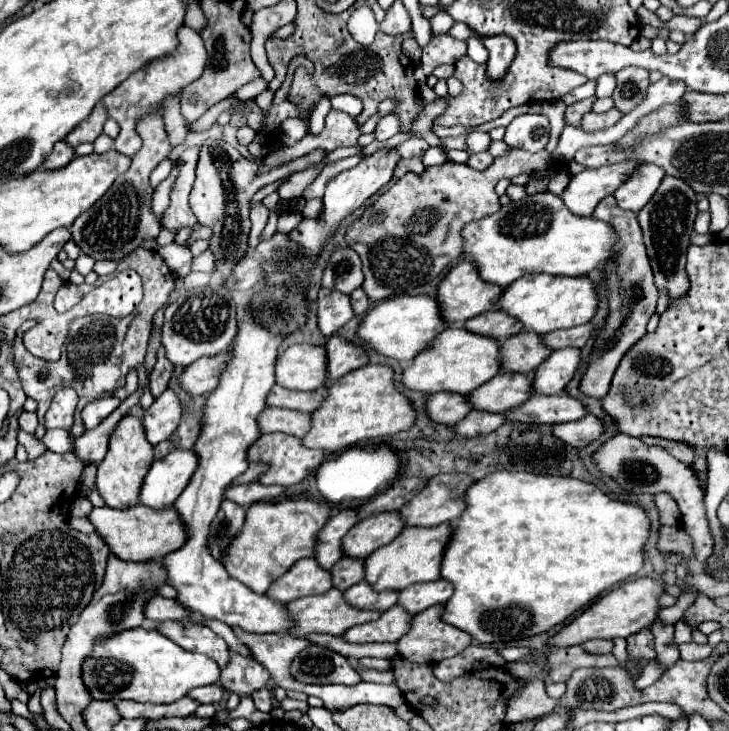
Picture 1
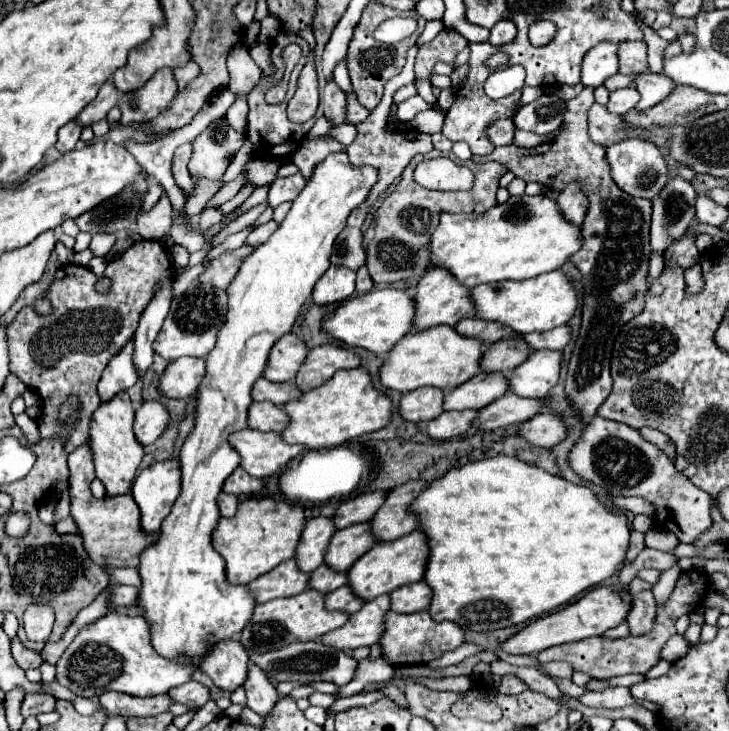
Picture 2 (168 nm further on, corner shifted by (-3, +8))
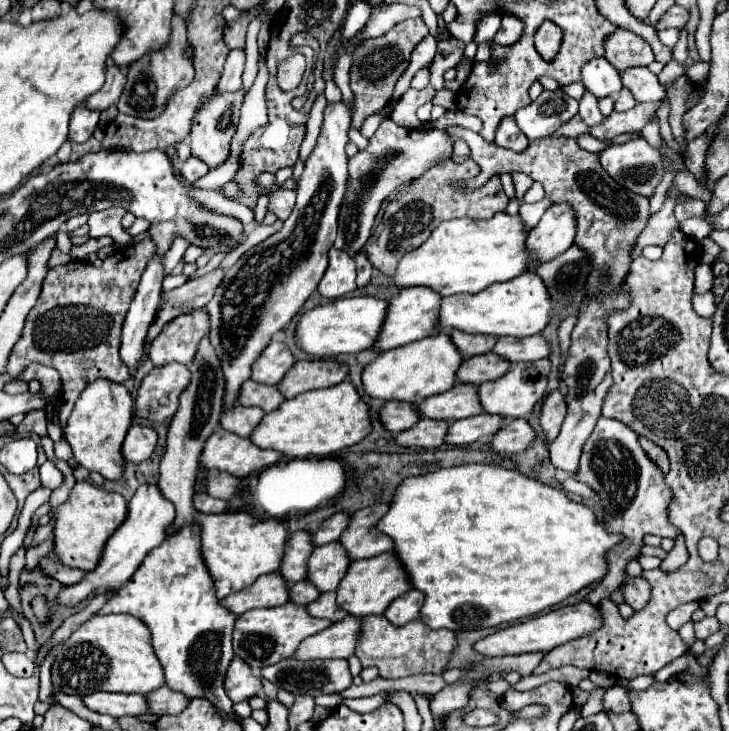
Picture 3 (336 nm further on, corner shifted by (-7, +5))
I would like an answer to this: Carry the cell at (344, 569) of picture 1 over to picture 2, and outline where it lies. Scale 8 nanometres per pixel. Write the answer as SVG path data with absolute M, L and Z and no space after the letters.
M320 565L316 571L310 573L310 589L316 589L320 593L330 593L342 585L346 585L346 575L344 573L336 573L332 569L328 569L326 565Z

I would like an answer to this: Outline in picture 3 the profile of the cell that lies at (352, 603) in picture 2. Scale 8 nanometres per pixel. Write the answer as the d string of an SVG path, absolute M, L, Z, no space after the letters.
M324 592L318 596L318 600L308 604L308 612L316 618L328 618L332 622L338 622L348 616L348 612L340 610L336 606L336 592Z

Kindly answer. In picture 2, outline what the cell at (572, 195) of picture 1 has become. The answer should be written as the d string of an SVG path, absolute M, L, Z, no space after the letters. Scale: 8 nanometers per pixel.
M570 183L566 189L560 191L556 205L560 207L564 219L570 219L572 225L582 225L588 207L588 197L582 193L580 187L576 187L576 183Z

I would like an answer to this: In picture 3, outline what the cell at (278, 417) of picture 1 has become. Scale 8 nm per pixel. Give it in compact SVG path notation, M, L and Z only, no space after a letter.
M234 406L232 410L228 410L228 412L222 414L220 426L222 426L224 430L230 430L230 432L242 436L242 438L248 438L248 436L254 432L254 428L262 422L264 414L266 414L266 412L260 410L260 408L256 408L256 406L254 406L254 408Z

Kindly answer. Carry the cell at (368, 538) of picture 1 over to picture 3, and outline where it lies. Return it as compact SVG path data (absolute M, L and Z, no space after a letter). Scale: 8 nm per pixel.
M340 542L318 546L308 560L308 578L316 584L320 592L336 590L350 562L352 560Z

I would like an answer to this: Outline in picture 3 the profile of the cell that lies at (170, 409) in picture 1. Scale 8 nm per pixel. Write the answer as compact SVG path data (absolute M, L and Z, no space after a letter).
M132 424L128 430L128 436L122 444L122 454L126 462L142 462L150 458L158 442L158 434L154 428L144 424Z

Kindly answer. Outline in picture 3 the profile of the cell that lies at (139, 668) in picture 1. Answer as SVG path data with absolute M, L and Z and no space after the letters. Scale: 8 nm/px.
M118 614L118 616L92 616L86 620L80 628L72 632L72 636L58 648L54 656L54 666L52 666L52 684L56 690L64 694L76 694L80 698L92 694L92 692L126 692L126 694L150 694L164 686L164 668L160 666L152 642L150 642L150 630L144 622Z

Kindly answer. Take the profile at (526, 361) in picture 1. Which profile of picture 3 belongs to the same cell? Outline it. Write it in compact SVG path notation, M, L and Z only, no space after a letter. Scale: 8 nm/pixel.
M494 352L466 358L458 370L458 380L468 382L474 386L480 386L480 382L488 382L494 378L500 378L508 372L510 362Z

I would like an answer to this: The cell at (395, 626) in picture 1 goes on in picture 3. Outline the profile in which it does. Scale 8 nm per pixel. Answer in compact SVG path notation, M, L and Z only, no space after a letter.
M348 616L330 628L306 638L296 650L300 660L328 660L328 658L350 658L356 650L356 642L362 634L362 618Z

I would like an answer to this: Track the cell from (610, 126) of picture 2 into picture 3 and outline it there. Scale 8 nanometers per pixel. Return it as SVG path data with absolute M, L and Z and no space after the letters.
M584 94L582 96L582 100L580 100L580 112L578 112L580 116L582 116L582 120L588 124L588 126L598 126L600 122L604 122L604 116L600 114L600 110L598 110L598 106L596 106L596 96L592 96L592 94Z

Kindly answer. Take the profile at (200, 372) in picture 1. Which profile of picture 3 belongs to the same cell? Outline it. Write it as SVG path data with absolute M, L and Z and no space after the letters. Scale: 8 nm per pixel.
M164 364L154 368L140 384L136 396L136 412L152 422L162 422L174 416L178 398L190 384L190 370L184 364Z

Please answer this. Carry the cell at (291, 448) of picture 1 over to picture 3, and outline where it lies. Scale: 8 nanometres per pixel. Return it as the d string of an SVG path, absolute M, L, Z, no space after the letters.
M216 428L204 444L200 464L248 478L274 466L280 458L282 454L276 450L262 450L250 438L240 438L224 428Z

